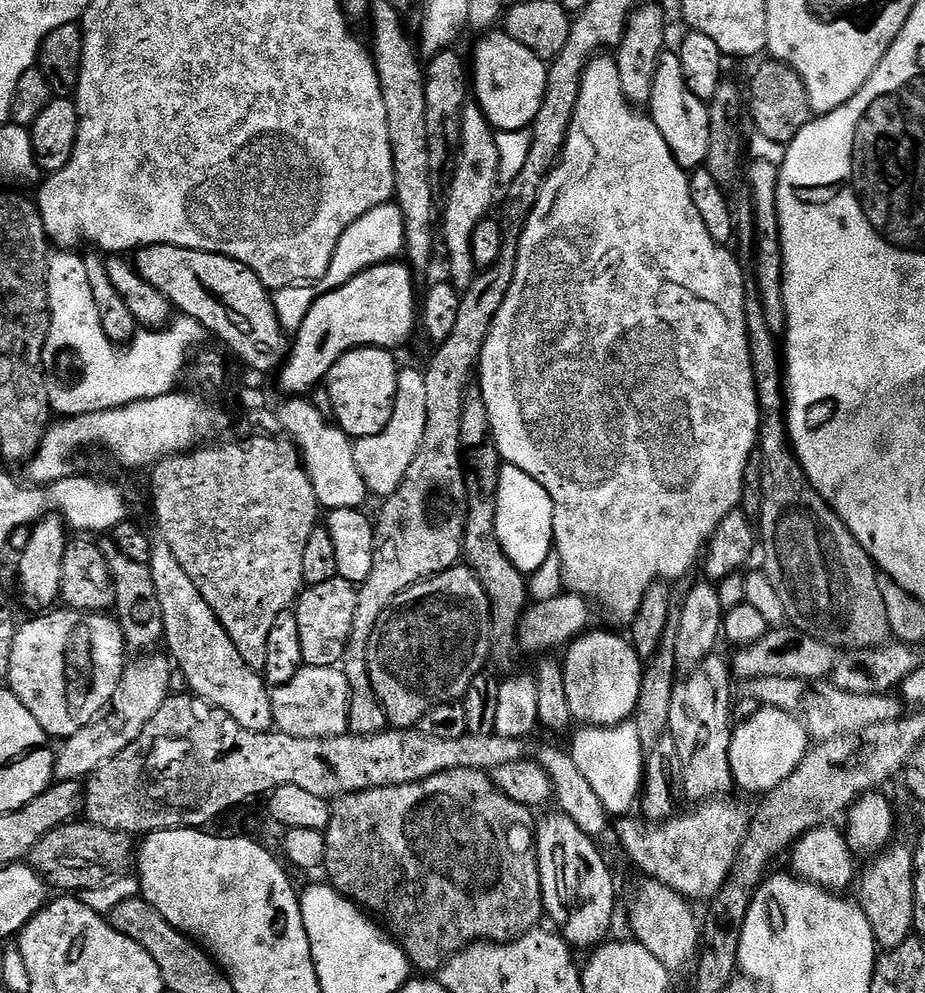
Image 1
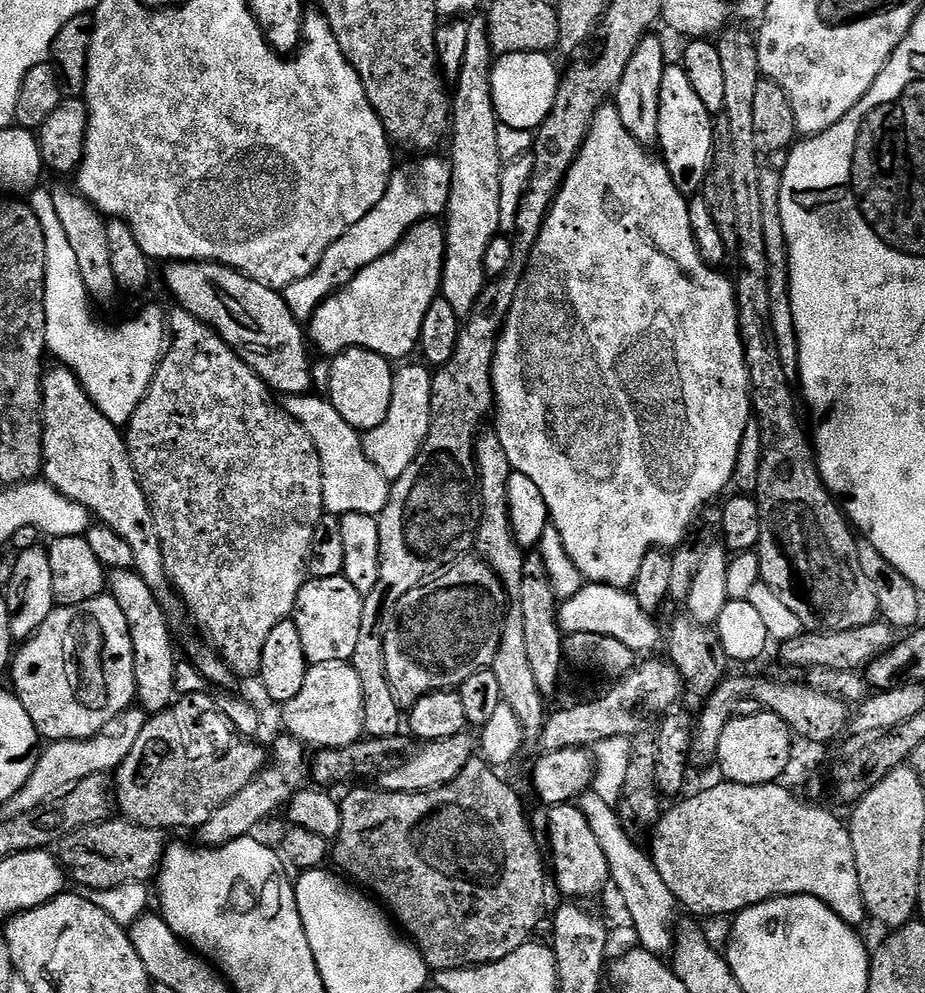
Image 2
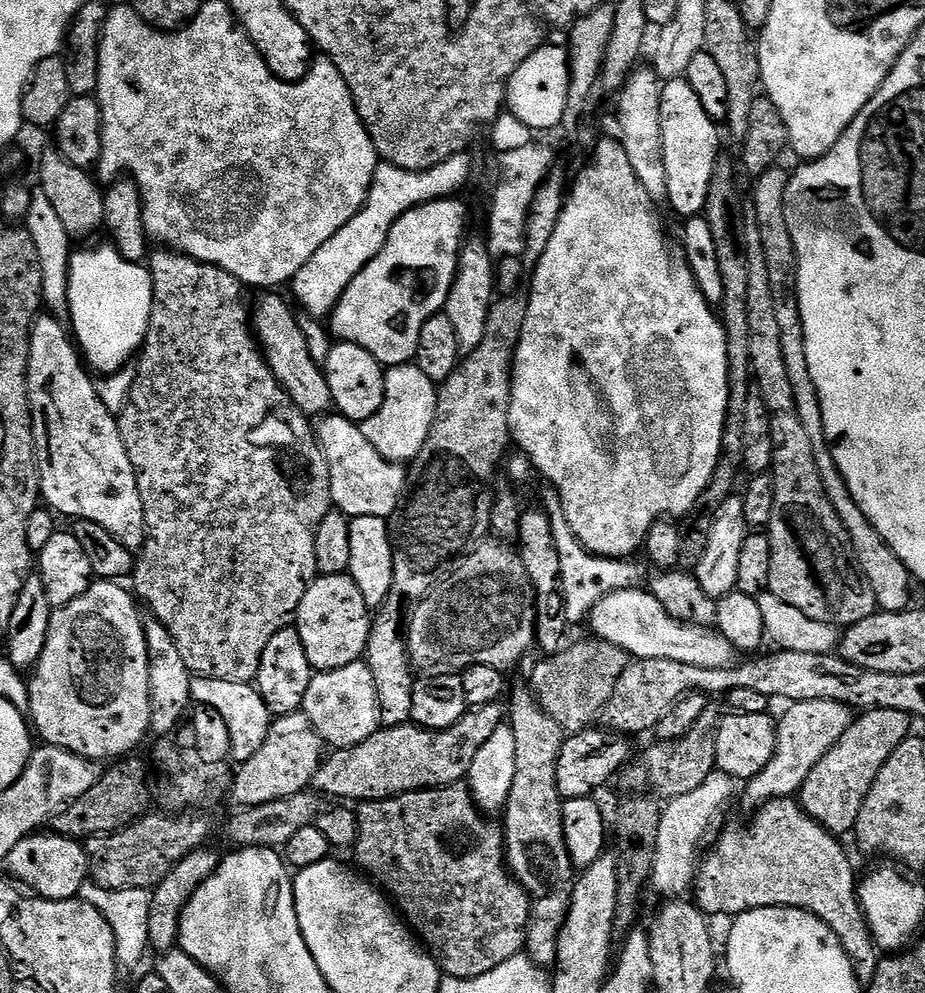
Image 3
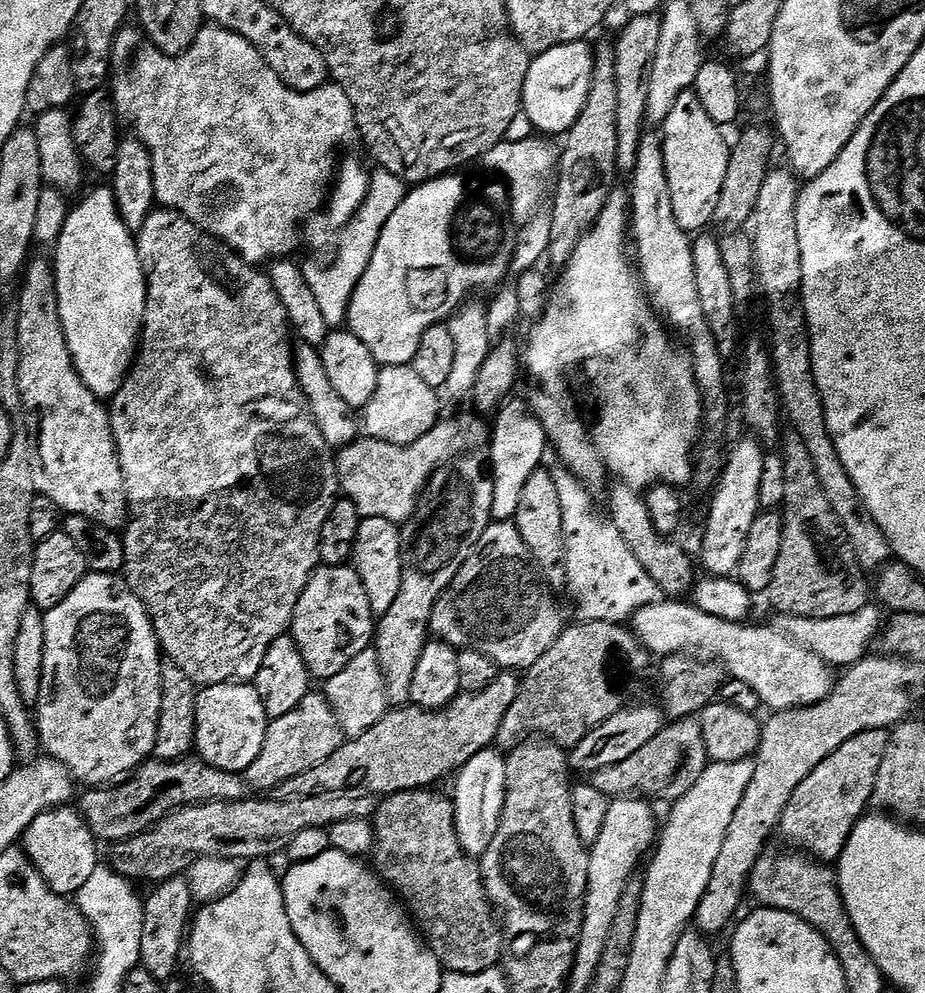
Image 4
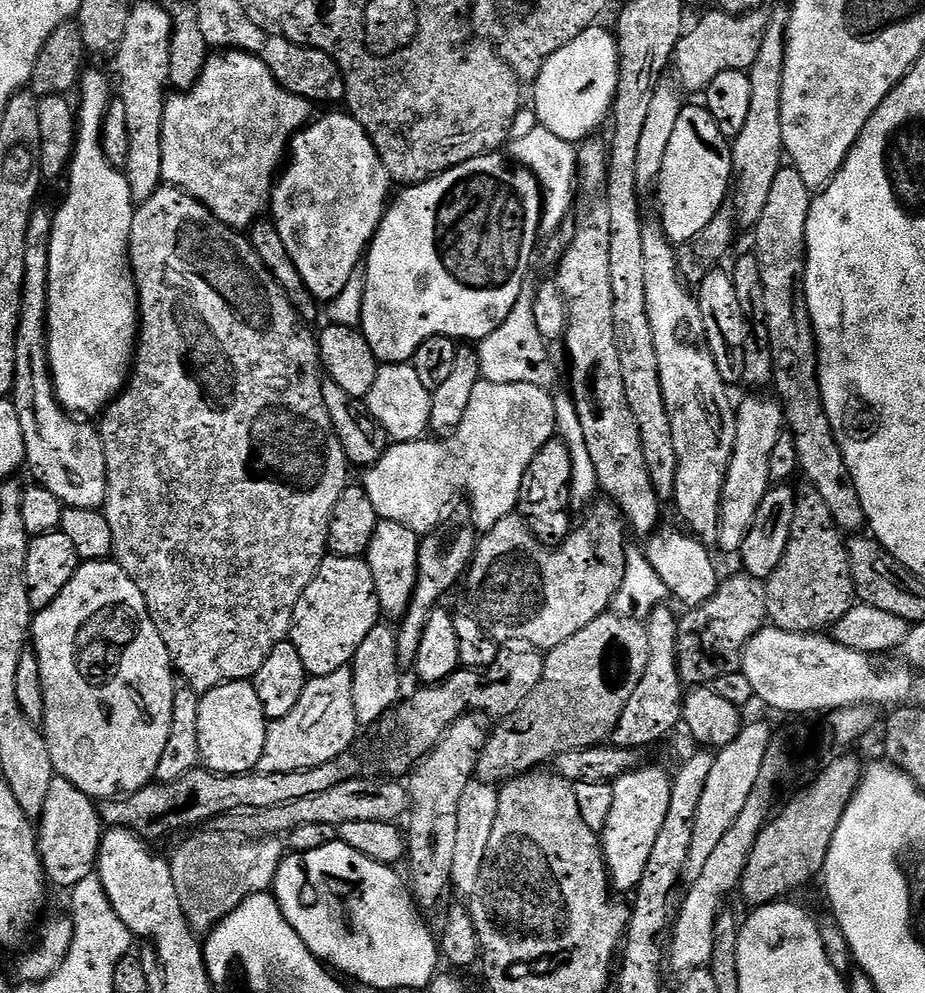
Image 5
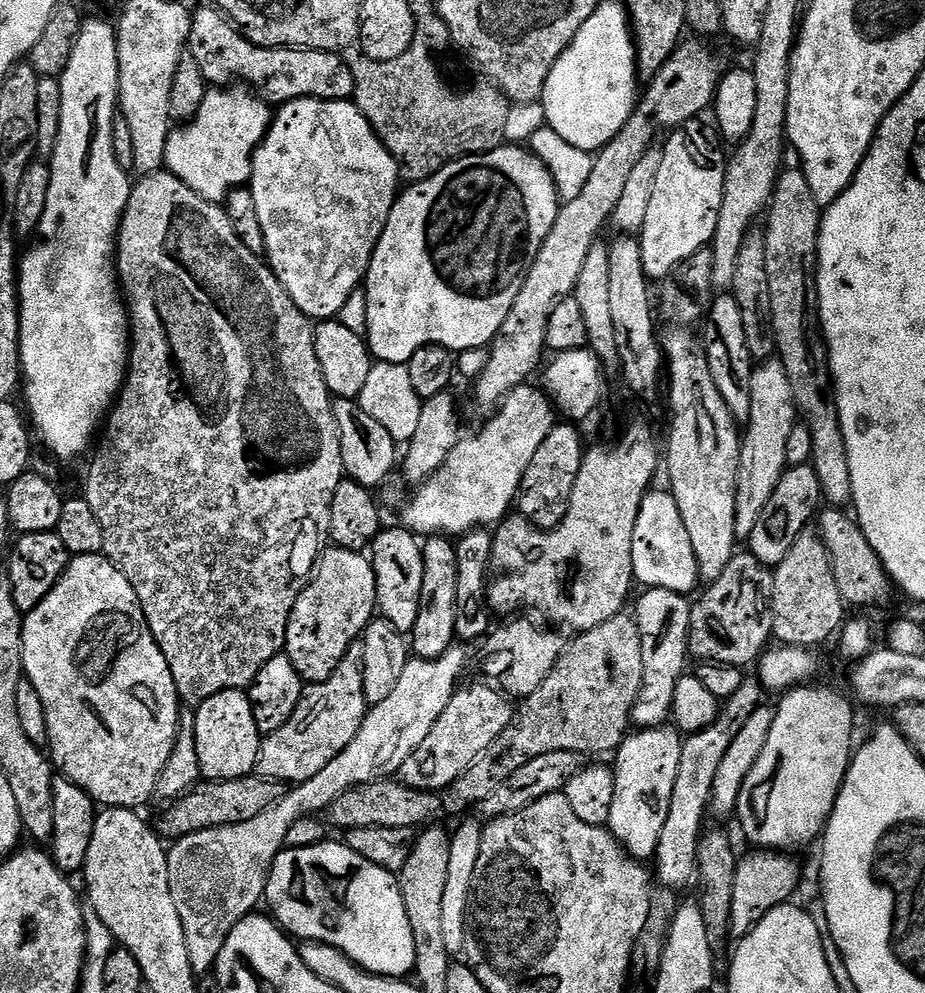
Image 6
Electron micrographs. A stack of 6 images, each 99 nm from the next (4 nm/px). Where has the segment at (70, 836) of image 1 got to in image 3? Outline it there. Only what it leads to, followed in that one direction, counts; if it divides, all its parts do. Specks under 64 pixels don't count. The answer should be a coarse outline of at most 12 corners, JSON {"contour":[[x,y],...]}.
{"contour":[[196,810],[83,841],[91,883],[151,890],[205,847]]}

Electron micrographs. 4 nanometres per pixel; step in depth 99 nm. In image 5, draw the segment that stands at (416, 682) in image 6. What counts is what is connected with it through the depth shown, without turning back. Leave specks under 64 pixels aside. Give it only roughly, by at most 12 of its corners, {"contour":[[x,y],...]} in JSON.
{"contour":[[209,830],[170,856],[178,902],[207,934],[268,892],[280,838]]}

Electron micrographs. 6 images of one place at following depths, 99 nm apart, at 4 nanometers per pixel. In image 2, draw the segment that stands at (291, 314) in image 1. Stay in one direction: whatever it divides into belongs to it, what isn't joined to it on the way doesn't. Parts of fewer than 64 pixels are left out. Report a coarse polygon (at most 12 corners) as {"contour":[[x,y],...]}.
{"contour":[[452,166],[393,175],[382,202],[282,289],[290,314],[316,307],[418,223],[448,211]]}

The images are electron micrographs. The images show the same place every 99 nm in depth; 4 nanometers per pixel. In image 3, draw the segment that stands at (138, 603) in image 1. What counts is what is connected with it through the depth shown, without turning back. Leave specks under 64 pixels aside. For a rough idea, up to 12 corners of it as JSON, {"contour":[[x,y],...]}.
{"contour":[[145,619],[150,729],[168,738],[193,703],[170,630]]}

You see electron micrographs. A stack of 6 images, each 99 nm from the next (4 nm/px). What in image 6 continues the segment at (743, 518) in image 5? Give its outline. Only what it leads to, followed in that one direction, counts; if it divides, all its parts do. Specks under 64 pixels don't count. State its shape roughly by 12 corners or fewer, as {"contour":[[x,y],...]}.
{"contour":[[779,359],[753,371],[736,534],[752,533],[789,467],[798,422]]}

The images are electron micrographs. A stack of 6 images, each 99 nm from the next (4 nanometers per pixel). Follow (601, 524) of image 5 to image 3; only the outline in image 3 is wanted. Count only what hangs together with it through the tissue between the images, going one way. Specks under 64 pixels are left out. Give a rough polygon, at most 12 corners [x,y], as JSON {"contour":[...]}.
{"contour":[[477,543],[411,605],[413,669],[509,670],[536,639],[526,566]]}

